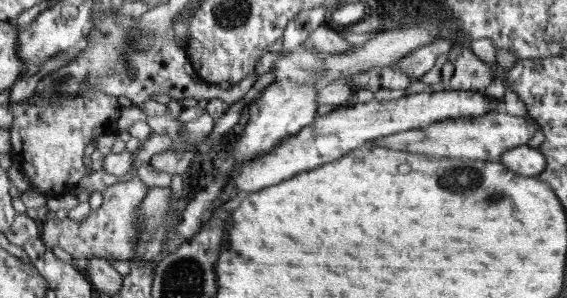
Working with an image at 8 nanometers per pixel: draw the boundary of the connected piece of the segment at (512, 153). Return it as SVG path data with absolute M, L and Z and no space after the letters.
M528 145L512 147L502 152L500 163L504 164L508 171L520 177L538 177L547 165L544 154Z

